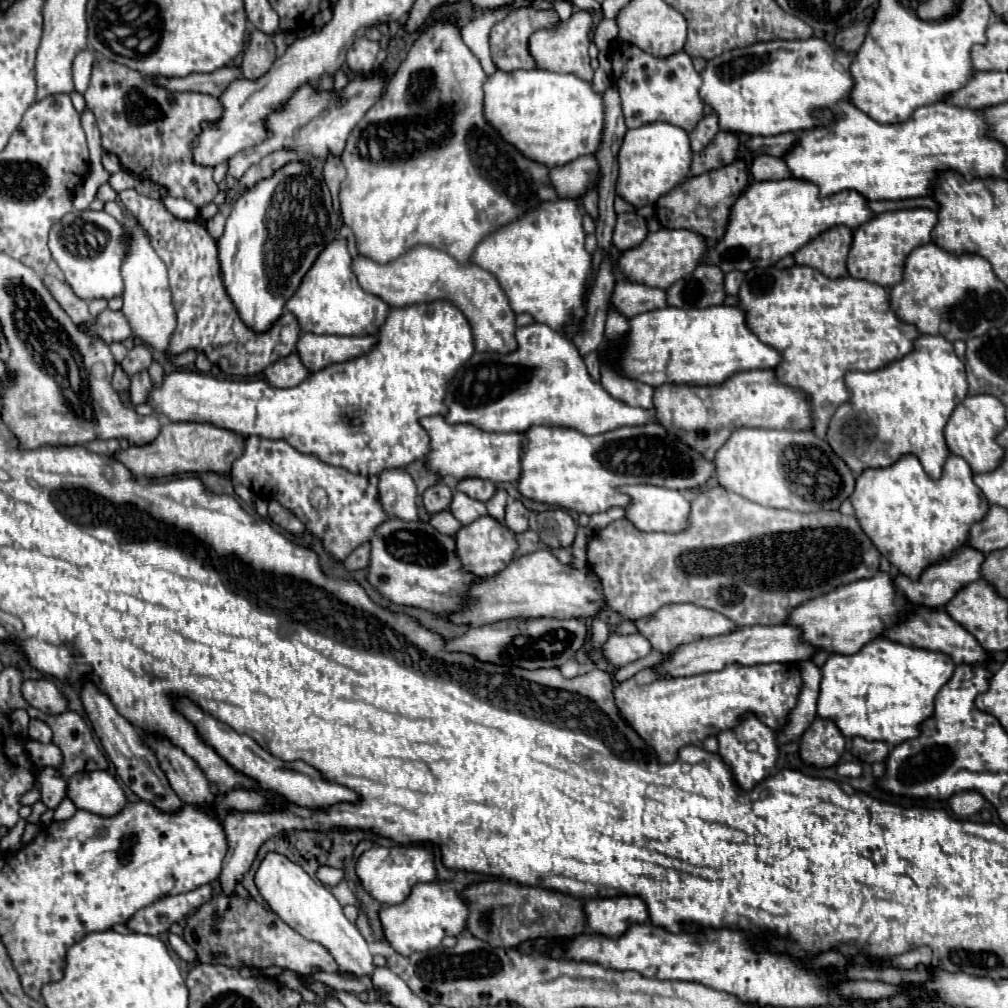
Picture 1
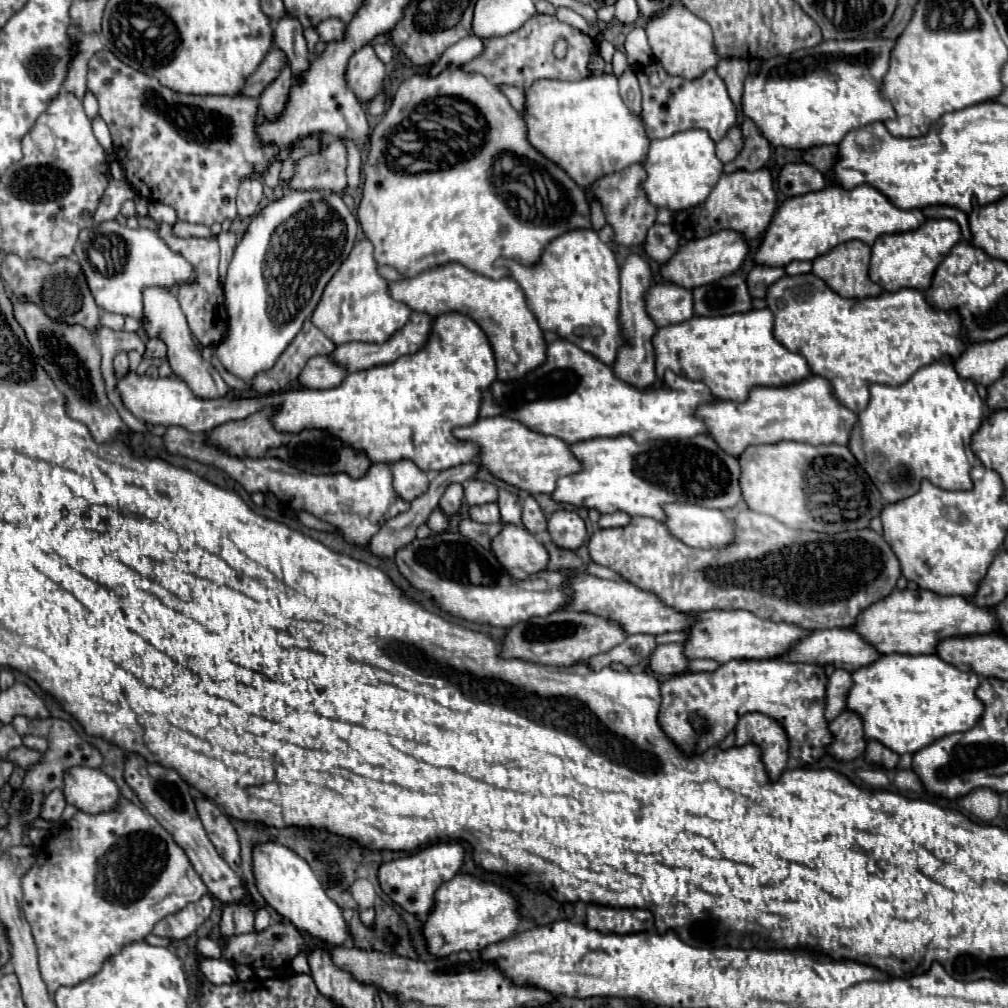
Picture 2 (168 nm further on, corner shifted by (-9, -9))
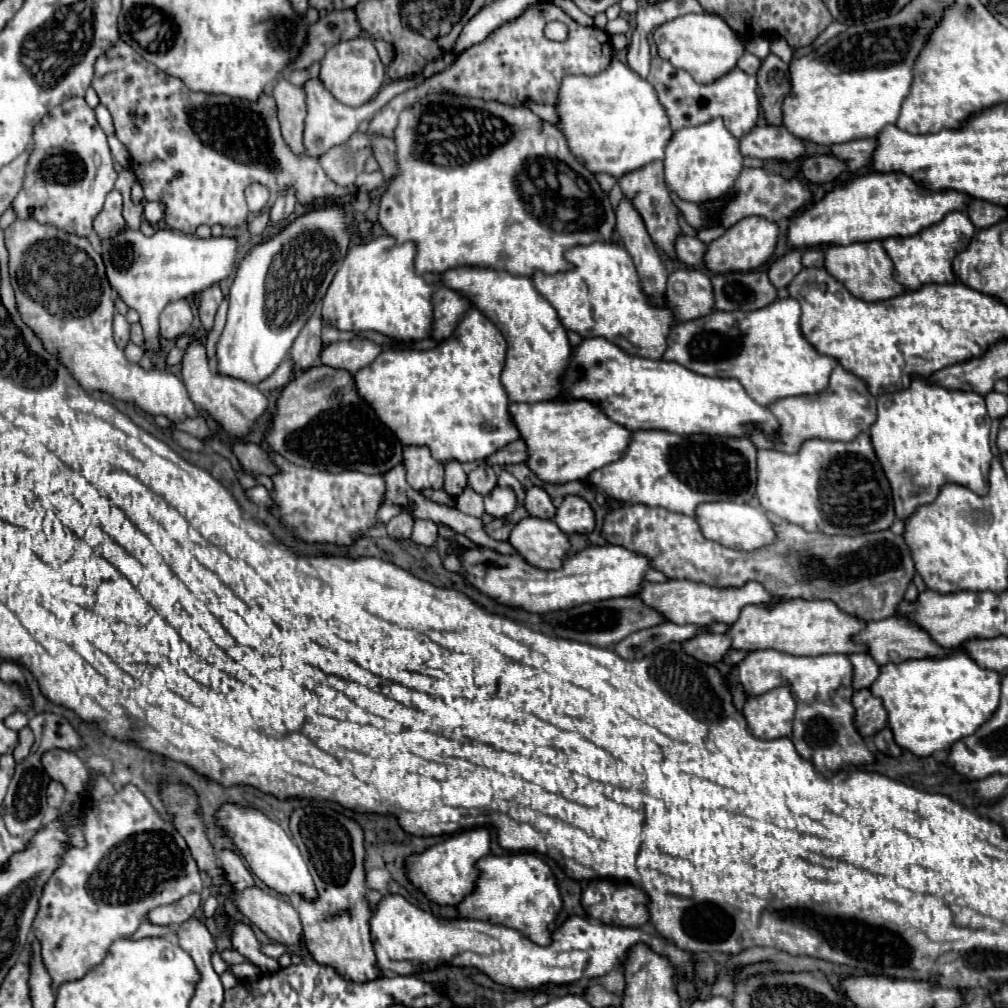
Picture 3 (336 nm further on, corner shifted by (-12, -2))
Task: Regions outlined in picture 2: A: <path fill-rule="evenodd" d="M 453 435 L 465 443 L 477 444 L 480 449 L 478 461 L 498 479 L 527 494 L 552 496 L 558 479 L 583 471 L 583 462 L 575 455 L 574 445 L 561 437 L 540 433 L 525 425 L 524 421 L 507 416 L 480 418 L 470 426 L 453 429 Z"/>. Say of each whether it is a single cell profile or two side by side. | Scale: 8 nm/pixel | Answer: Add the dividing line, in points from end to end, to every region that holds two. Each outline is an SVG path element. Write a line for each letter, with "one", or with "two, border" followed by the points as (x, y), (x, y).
A: one

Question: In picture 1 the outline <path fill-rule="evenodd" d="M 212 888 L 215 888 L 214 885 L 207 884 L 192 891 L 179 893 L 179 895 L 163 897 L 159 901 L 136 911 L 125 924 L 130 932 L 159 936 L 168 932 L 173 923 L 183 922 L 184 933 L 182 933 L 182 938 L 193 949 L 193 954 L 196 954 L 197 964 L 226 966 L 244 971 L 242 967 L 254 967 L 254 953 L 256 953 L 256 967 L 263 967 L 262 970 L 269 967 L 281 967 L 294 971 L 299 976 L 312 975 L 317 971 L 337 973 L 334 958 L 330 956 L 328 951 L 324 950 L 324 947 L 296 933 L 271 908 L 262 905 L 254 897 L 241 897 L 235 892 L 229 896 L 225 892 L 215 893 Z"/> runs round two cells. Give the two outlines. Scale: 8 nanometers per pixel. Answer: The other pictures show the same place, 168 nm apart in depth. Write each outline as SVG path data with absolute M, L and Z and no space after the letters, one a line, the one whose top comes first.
M207 884L179 895L166 896L136 911L125 924L130 932L159 936L173 923L184 922L205 900L214 896L214 885Z
M216 892L211 899L205 900L196 912L187 915L183 924L182 938L193 949L193 954L196 954L197 964L226 966L244 971L242 967L254 967L254 953L256 953L256 967L263 967L262 970L269 967L281 967L294 971L299 976L312 975L317 971L337 973L334 958L324 950L324 947L296 933L271 908L262 905L254 897L241 897L235 892L230 896L225 892Z

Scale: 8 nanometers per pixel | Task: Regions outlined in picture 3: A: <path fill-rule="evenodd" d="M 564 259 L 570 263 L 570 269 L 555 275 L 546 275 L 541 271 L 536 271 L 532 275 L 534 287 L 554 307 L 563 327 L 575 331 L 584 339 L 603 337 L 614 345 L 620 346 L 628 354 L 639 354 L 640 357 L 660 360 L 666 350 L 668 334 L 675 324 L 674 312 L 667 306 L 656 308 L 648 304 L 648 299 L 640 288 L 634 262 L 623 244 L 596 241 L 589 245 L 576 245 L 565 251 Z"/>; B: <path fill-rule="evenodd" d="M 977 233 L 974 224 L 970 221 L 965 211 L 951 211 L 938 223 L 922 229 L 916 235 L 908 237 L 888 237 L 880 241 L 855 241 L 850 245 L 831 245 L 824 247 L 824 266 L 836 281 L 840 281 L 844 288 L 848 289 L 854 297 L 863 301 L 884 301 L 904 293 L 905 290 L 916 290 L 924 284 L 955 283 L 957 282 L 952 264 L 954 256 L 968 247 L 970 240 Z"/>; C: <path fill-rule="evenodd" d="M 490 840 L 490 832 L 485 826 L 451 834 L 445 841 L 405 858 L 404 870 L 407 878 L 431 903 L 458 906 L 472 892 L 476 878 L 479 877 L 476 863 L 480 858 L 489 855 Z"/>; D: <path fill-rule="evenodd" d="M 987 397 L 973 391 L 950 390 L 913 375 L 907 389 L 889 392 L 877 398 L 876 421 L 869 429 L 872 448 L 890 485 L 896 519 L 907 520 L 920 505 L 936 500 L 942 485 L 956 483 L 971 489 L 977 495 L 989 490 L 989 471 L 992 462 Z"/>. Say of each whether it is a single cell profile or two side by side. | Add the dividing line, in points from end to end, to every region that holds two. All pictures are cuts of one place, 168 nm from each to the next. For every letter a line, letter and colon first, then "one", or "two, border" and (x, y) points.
A: one
B: two, border (881, 242), (881, 246), (892, 263), (892, 276), (905, 289)
C: one
D: one

